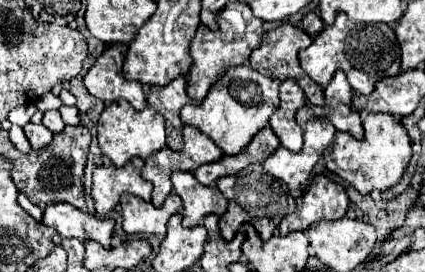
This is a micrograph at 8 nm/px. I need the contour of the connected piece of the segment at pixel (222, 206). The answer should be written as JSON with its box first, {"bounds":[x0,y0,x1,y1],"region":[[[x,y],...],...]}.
{"bounds":[171,171,227,227],"region":[[[175,171],[171,175],[173,191],[183,199],[183,227],[199,225],[207,215],[221,217],[227,209],[227,199],[217,187],[199,185],[193,173]]]}

